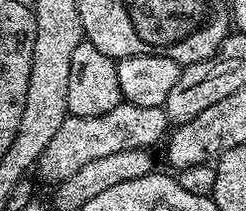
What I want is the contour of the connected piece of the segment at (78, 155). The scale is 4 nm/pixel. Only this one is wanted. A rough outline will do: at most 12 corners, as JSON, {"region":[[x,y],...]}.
{"region":[[163,107],[67,115],[36,173],[57,183],[116,151],[150,149]]}

